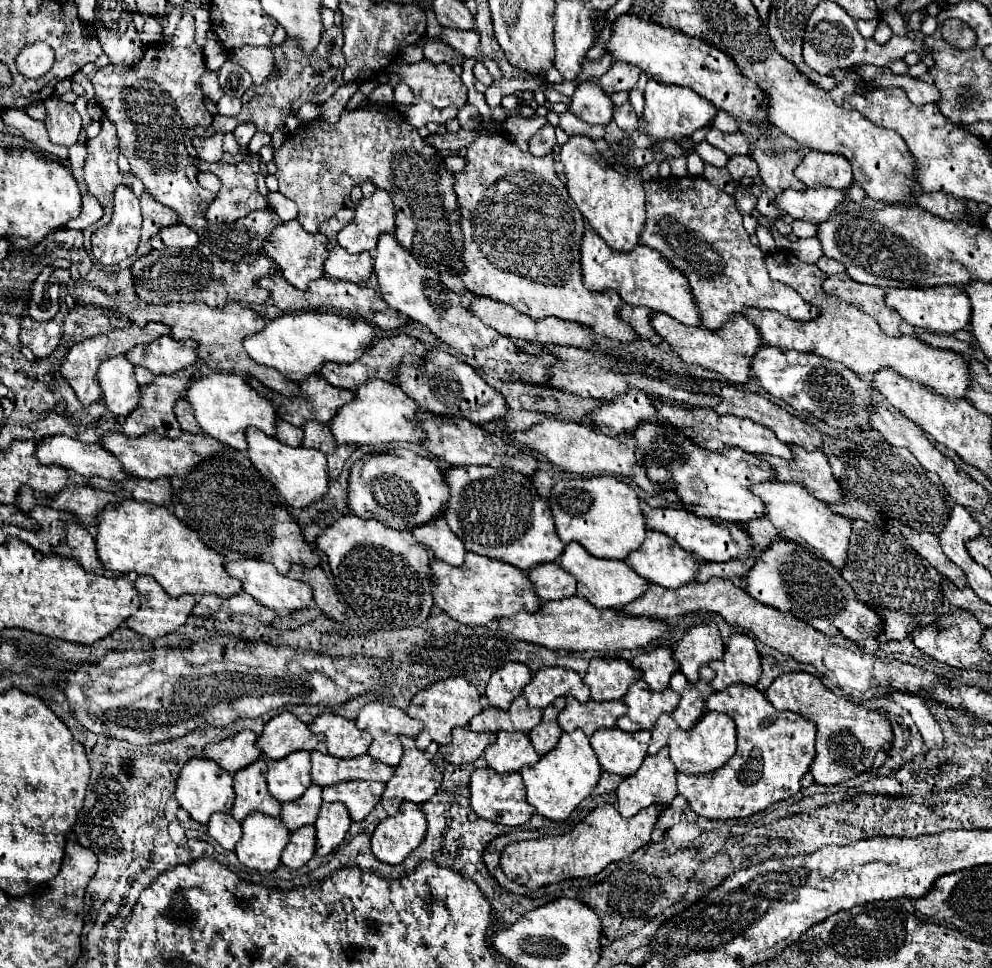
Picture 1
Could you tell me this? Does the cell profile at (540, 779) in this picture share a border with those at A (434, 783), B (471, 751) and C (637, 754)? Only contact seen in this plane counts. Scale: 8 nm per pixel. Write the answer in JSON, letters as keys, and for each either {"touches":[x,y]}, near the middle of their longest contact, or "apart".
{"A":"apart","B":"apart","C":{"touches":[595,753]}}

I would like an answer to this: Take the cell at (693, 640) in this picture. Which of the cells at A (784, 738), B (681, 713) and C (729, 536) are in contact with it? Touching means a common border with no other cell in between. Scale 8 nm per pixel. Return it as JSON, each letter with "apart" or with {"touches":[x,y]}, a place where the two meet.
{"A":"apart","B":{"touches":[698,674]},"C":"apart"}

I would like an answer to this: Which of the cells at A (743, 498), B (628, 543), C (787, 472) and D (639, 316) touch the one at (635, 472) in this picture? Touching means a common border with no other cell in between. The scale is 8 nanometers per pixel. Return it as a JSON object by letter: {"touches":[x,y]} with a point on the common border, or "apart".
{"A":{"touches":[642,465]},"B":{"touches":[603,475]},"C":"apart","D":"apart"}

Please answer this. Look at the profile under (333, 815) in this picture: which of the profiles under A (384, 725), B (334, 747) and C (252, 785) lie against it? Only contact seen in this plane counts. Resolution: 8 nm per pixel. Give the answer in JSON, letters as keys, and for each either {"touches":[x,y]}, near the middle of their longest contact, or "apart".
{"A":"apart","B":"apart","C":"apart"}

